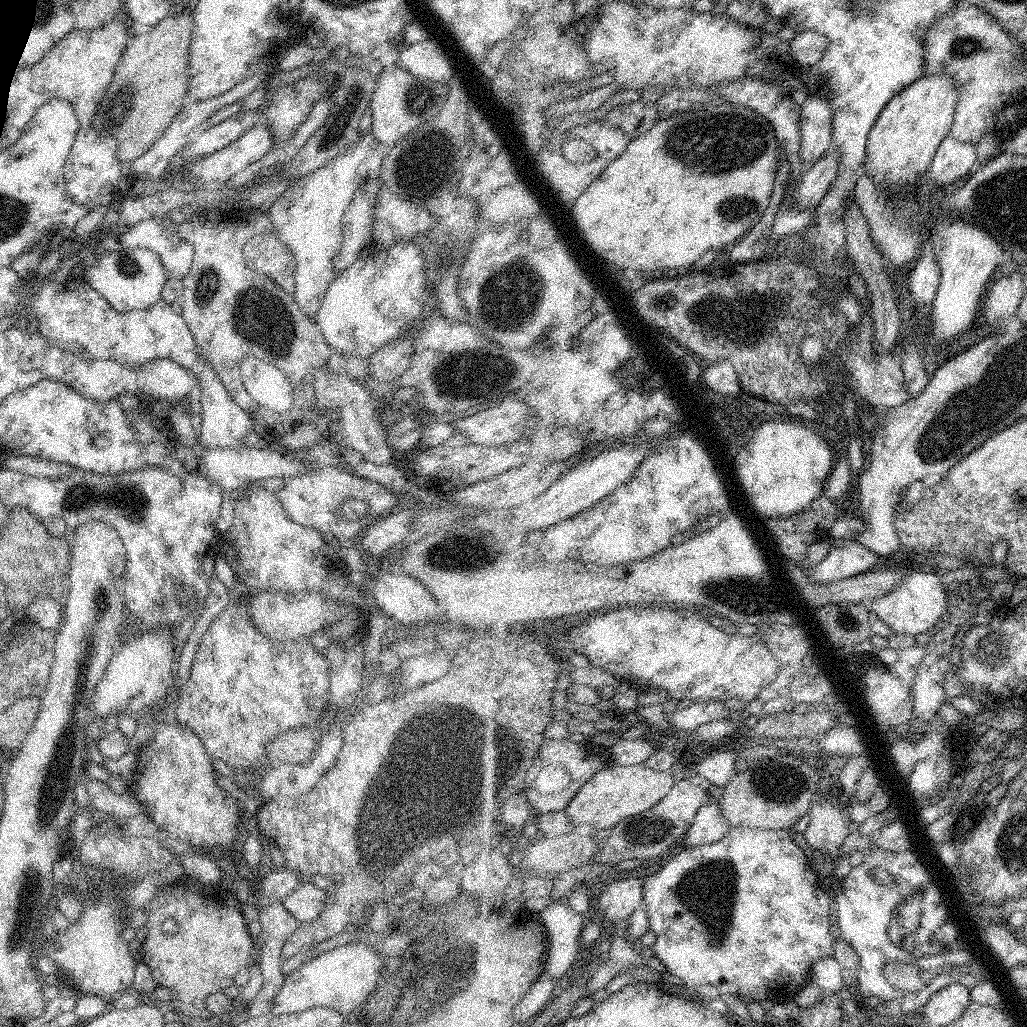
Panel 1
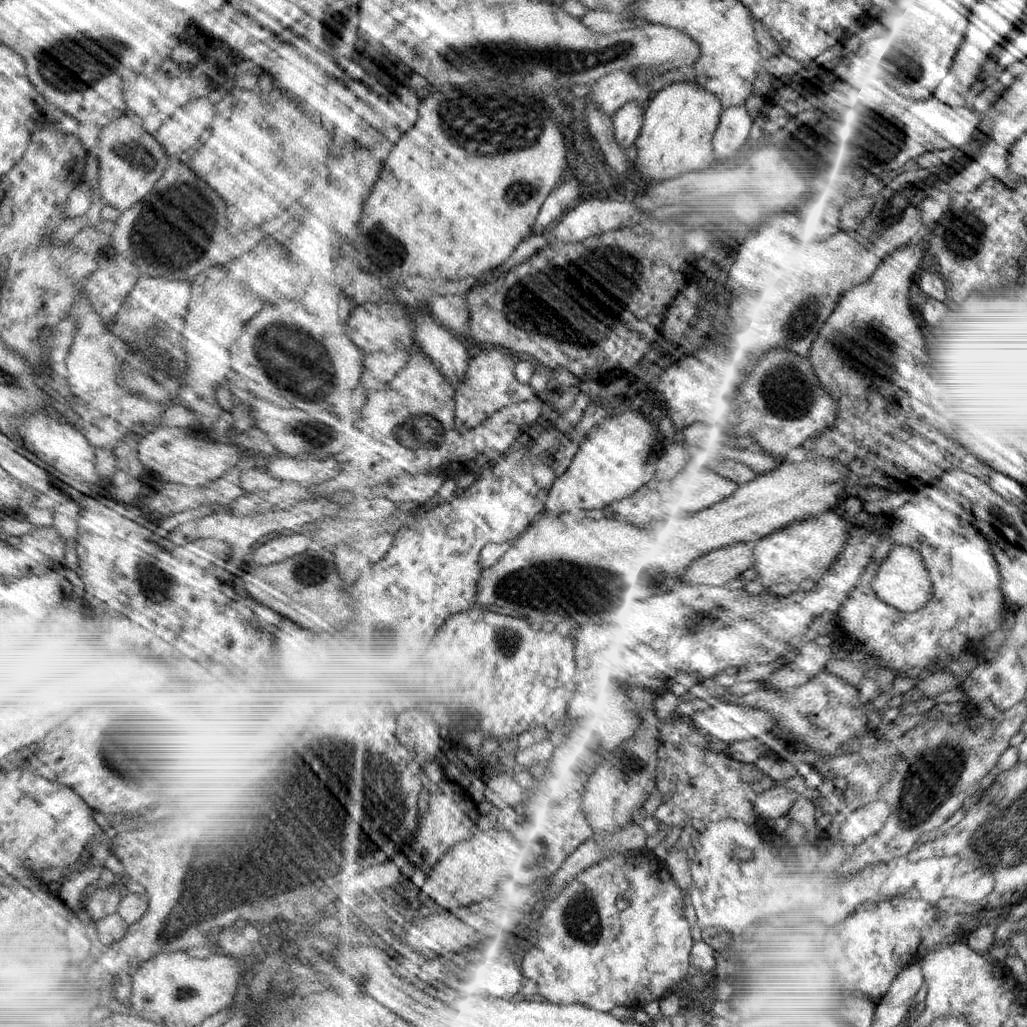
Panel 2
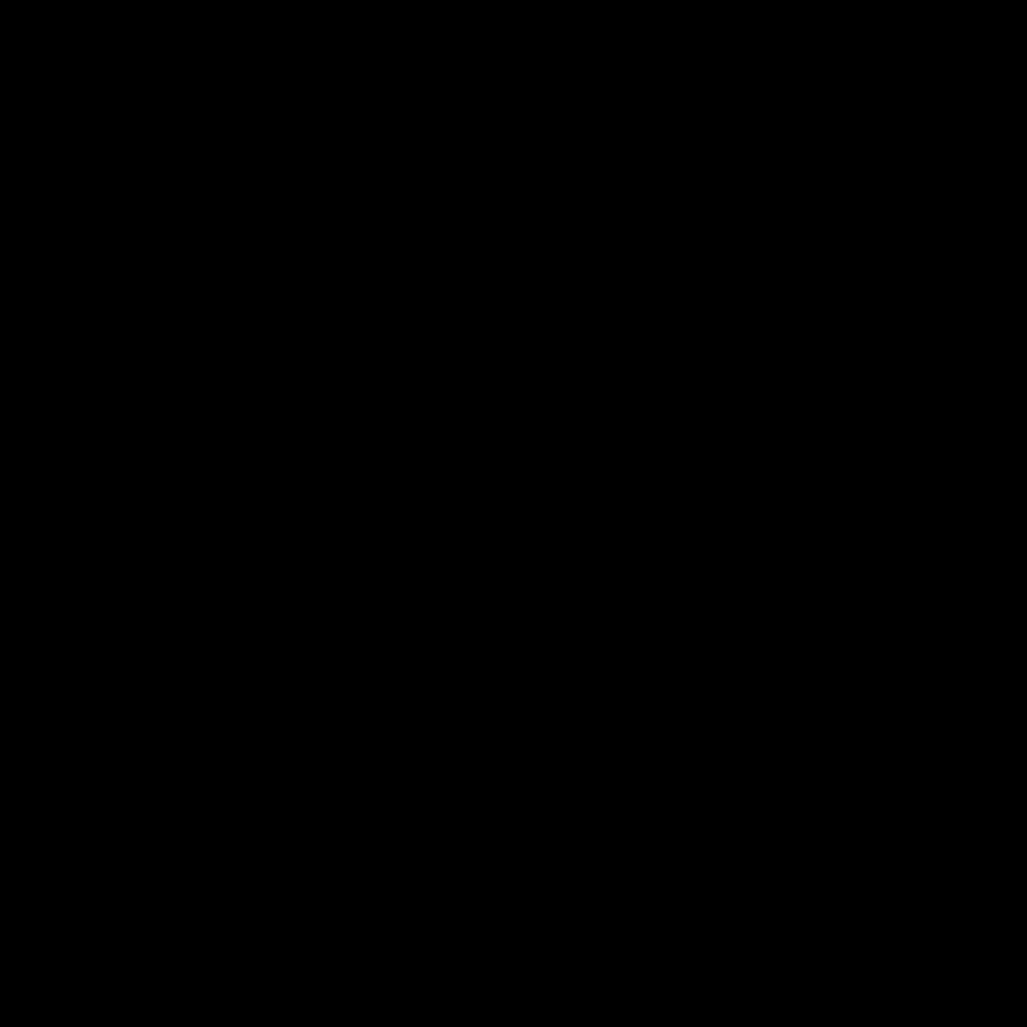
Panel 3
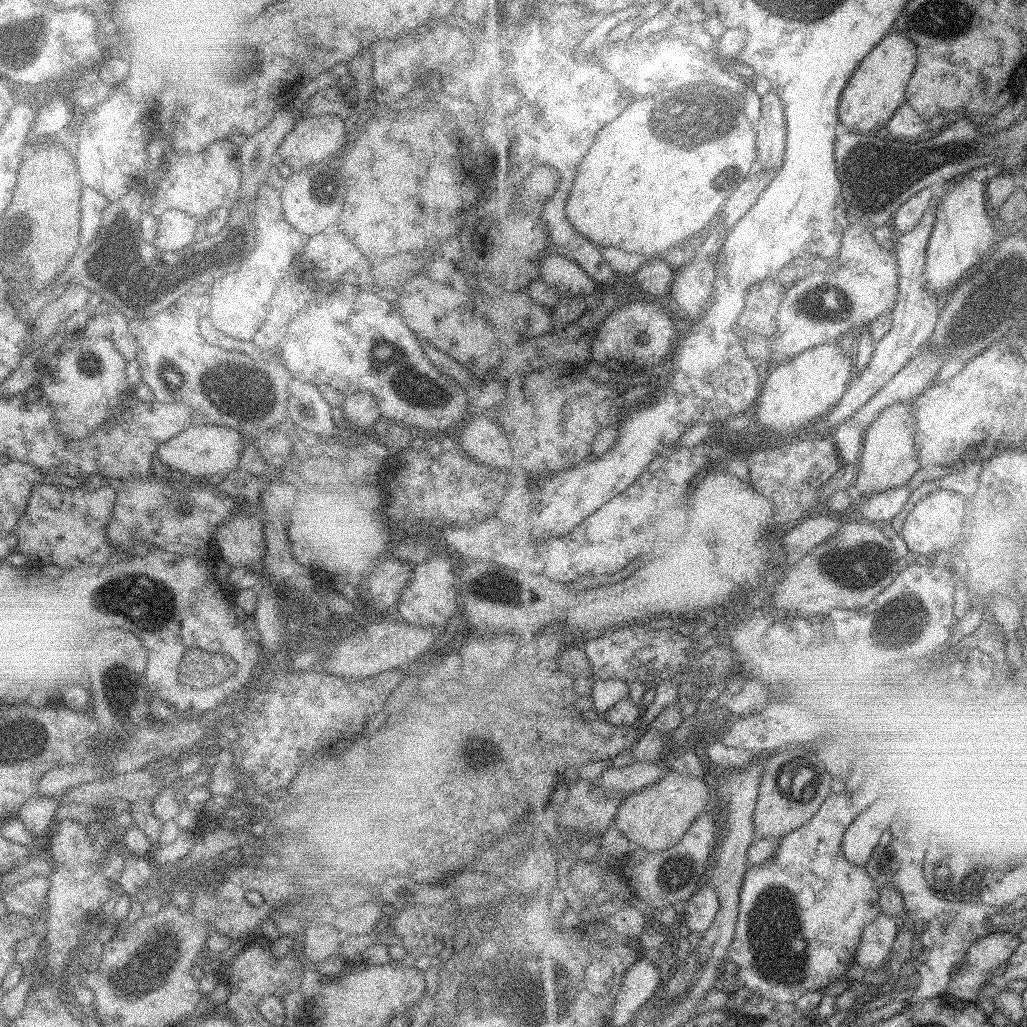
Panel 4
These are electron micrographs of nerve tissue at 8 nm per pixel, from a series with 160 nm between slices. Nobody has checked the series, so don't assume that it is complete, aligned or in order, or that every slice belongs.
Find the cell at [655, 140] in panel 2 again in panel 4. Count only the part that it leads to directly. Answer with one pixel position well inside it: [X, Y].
[878, 92]

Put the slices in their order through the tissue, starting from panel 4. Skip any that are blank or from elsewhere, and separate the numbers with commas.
4, 1, 2

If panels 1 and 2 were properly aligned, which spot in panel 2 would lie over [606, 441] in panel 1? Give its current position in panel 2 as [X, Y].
[409, 489]

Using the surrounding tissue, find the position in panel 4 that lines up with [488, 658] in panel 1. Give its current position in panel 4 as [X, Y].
[524, 684]

